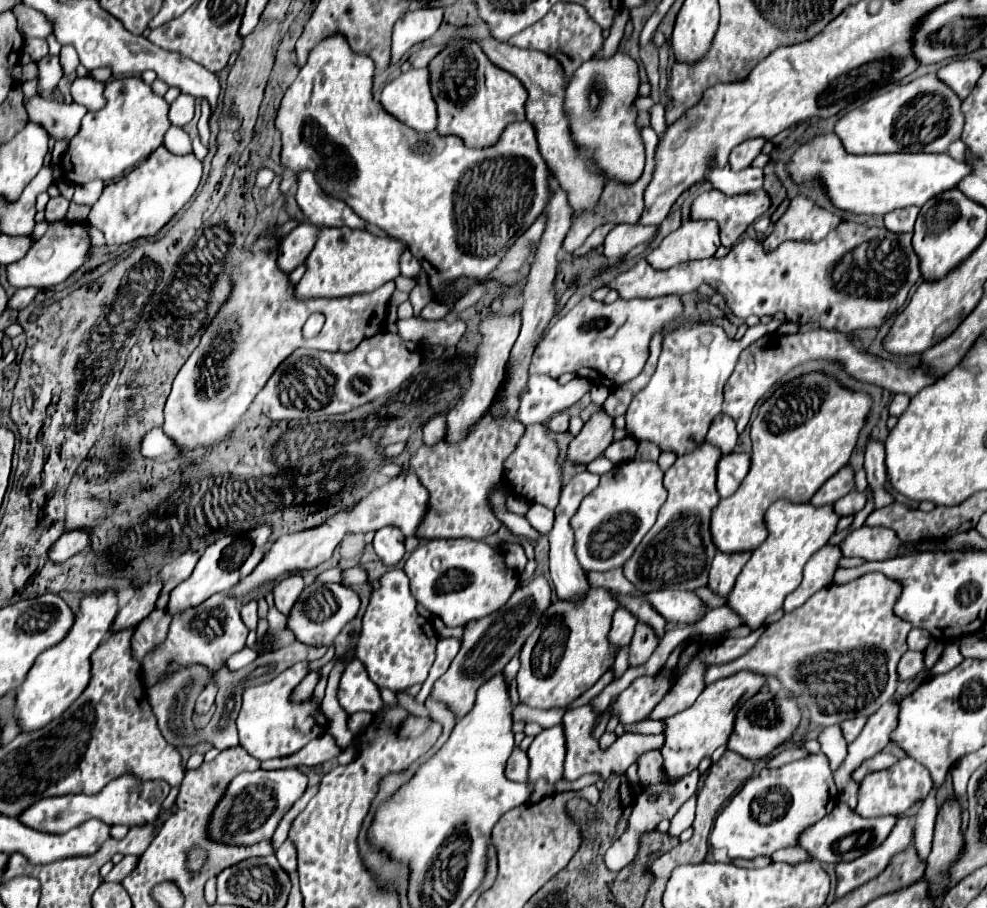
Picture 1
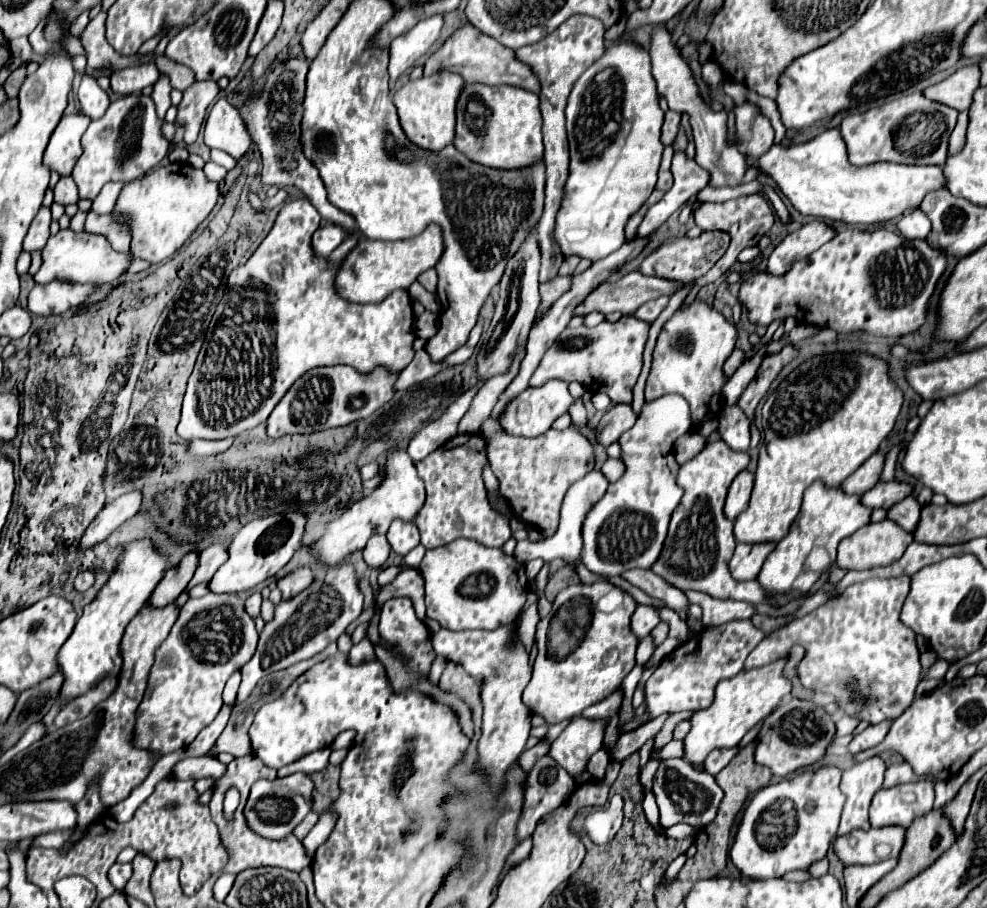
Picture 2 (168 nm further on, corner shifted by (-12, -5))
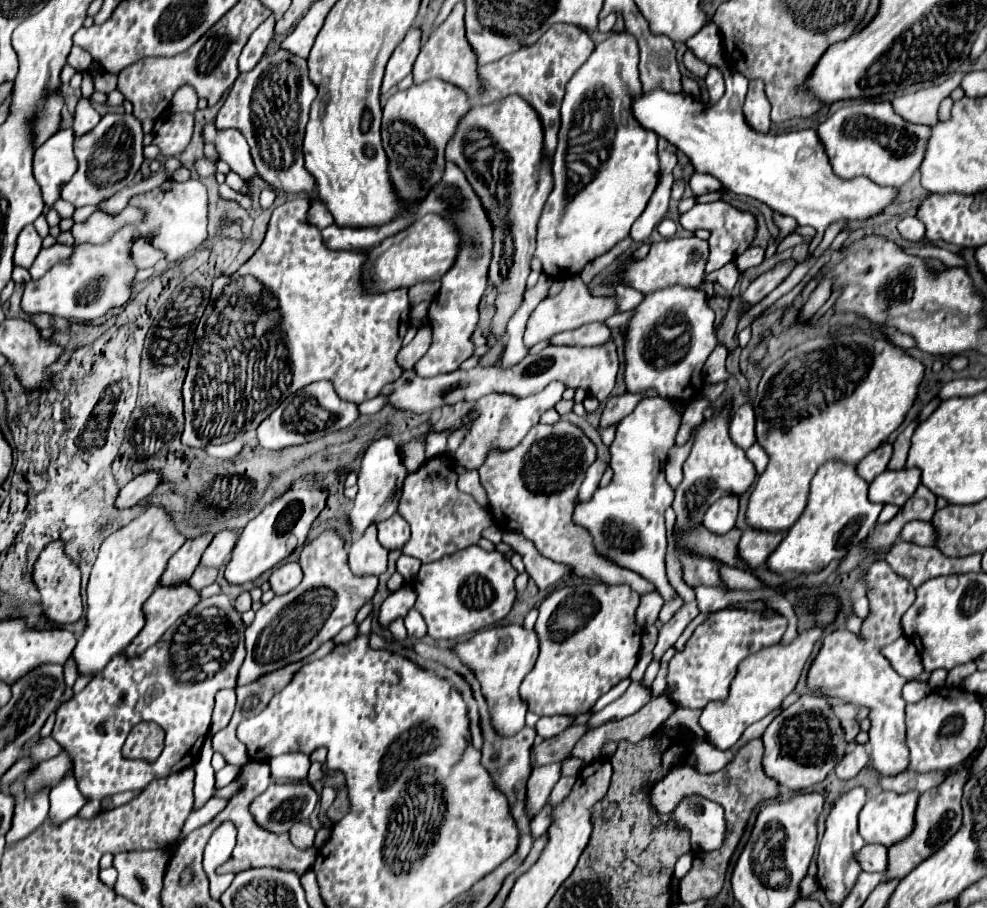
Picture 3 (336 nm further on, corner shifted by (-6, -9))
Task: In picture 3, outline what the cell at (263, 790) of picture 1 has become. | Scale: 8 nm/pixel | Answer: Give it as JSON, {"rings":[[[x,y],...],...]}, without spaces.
{"rings":[[[307,782],[269,784],[269,788],[251,802],[255,822],[273,834],[289,832],[297,822],[305,822],[317,806],[317,792]]]}

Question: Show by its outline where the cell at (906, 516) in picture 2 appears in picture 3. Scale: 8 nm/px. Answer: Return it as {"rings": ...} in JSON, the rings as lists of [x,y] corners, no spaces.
{"rings":[[[913,520],[909,524],[903,526],[901,530],[901,538],[915,542],[919,546],[933,546],[933,538],[935,538],[935,530],[929,522],[923,520]]]}

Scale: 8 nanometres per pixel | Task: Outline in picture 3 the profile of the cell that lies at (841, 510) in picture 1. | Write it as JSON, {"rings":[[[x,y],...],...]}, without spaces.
{"rings":[[[917,468],[891,472],[885,470],[869,484],[869,500],[877,504],[893,504],[903,506],[919,486],[919,472]]]}

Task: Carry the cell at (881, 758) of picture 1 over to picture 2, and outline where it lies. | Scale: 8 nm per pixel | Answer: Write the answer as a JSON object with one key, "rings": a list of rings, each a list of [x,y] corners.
{"rings":[[[899,762],[899,764],[891,764],[887,770],[885,770],[885,782],[883,786],[885,788],[891,788],[891,786],[897,786],[897,784],[903,784],[903,782],[917,782],[917,780],[925,780],[927,776],[917,776],[907,762]]]}

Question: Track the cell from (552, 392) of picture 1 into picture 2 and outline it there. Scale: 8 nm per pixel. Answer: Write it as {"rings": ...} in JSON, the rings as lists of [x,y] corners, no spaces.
{"rings":[[[549,380],[547,384],[539,386],[539,388],[527,388],[525,392],[521,392],[521,396],[515,396],[507,406],[505,412],[501,412],[499,416],[499,424],[505,432],[513,434],[513,436],[539,436],[545,430],[551,428],[553,420],[557,416],[561,416],[563,412],[569,410],[569,406],[573,404],[573,396],[567,390],[567,382],[561,380]]]}

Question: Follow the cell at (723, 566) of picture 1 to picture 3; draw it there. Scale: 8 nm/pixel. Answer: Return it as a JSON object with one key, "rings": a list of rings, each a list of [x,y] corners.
{"rings":[[[747,528],[739,540],[739,560],[747,564],[749,570],[763,568],[769,554],[779,546],[783,540],[781,532],[759,532]]]}

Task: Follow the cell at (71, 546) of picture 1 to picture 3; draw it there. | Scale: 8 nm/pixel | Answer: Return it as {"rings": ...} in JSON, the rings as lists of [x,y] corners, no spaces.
{"rings":[[[147,472],[137,478],[133,478],[125,488],[119,490],[119,496],[115,500],[115,510],[125,510],[133,508],[135,504],[143,502],[159,484],[159,474],[157,472]]]}

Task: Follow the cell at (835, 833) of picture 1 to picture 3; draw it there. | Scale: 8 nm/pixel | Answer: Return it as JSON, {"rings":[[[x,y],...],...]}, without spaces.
{"rings":[[[865,844],[855,860],[861,864],[865,872],[885,872],[887,868],[887,848],[883,844]]]}

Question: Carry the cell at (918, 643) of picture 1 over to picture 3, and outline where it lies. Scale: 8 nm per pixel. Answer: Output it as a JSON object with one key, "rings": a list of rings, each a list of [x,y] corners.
{"rings":[[[909,680],[903,688],[903,698],[905,702],[919,702],[921,698],[925,698],[931,692],[929,684],[925,680]]]}

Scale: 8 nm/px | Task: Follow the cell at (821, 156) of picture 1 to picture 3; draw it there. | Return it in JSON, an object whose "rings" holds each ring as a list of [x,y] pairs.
{"rings":[[[739,72],[729,74],[735,76],[725,80],[727,90],[713,106],[705,106],[687,94],[655,90],[635,100],[633,114],[639,124],[645,124],[645,128],[651,128],[657,136],[667,138],[683,150],[697,172],[709,172],[727,190],[761,200],[775,212],[795,218],[801,226],[813,226],[817,230],[813,240],[815,246],[821,242],[829,224],[839,220],[869,220],[881,214],[897,198],[897,188],[879,186],[865,176],[853,180],[835,176],[825,146],[815,130],[799,130],[779,136],[765,136],[751,130],[741,110],[749,80],[745,80]]]}

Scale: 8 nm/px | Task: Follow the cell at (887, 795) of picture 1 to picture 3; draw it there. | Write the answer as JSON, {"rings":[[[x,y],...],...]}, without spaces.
{"rings":[[[879,792],[859,814],[859,834],[869,844],[891,846],[911,834],[919,792]]]}

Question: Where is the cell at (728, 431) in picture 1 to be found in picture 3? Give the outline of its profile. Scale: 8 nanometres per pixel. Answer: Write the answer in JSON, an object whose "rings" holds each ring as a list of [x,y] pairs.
{"rings":[[[743,404],[733,416],[731,416],[731,422],[729,422],[729,436],[731,440],[747,450],[753,442],[755,442],[755,414],[751,404]]]}

